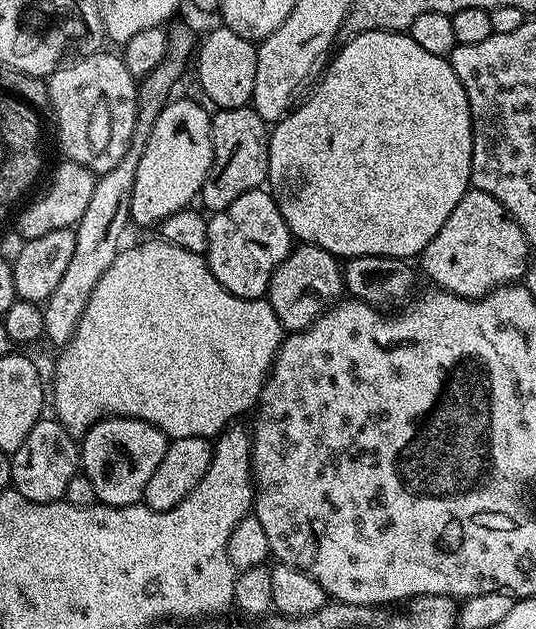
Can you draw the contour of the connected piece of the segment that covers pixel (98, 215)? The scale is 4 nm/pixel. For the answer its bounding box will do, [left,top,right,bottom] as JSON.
[42,24,196,347]

